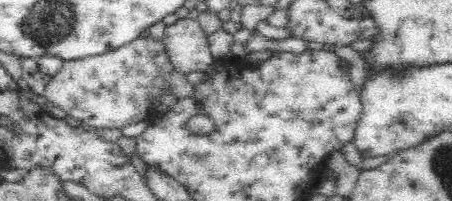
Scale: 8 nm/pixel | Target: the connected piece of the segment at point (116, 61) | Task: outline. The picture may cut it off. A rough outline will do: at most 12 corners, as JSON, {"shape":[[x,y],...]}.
{"shape":[[162,41],[63,62],[47,100],[121,130],[169,93]]}

